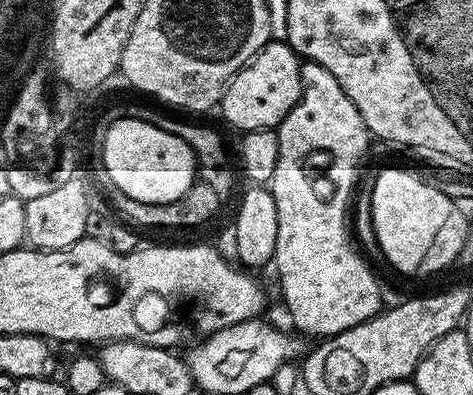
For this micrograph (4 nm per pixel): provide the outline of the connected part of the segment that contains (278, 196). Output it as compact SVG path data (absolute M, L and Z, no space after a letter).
M308 61L301 64L301 96L299 101L295 105L295 109L291 109L291 113L287 113L287 117L281 122L281 126L276 128L276 133L279 141L279 161L271 180L271 190L275 197L275 209L279 213L279 237L275 241L273 263L275 268L277 267L278 277L281 278L281 295L285 298L285 307L289 310L294 325L298 327L296 330L302 336L328 337L338 335L371 317L381 314L383 310L381 287L377 284L372 269L365 264L364 257L353 248L353 243L349 240L349 231L345 228L345 210L349 207L349 194L352 193L353 182L357 179L357 166L360 165L361 158L364 157L369 143L371 144L371 136L365 127L363 117L359 117L359 109L355 109L351 97L347 97L347 93L343 93L339 81L335 81L335 77L331 77L331 73L327 73L327 69L323 69L323 65Z

